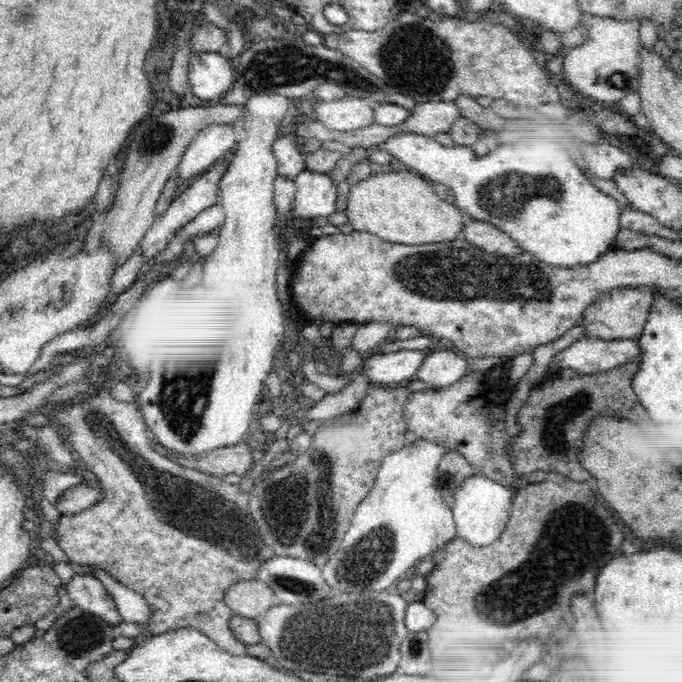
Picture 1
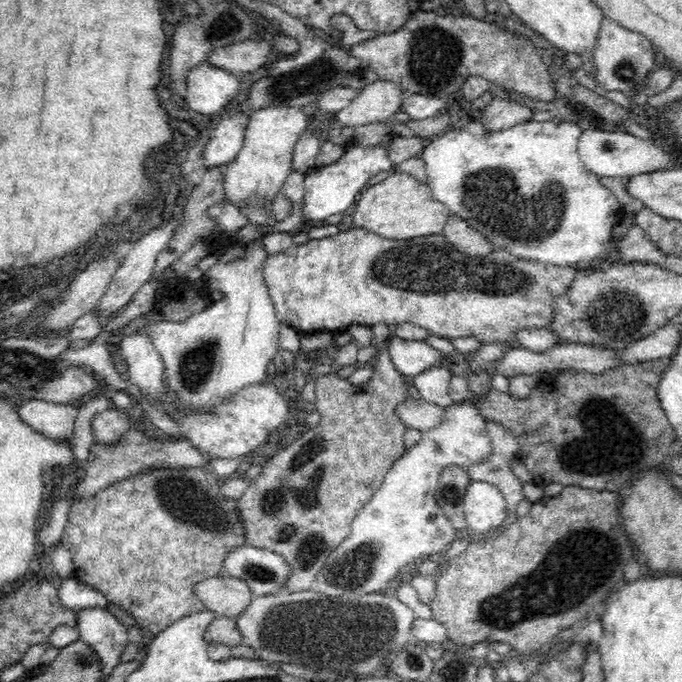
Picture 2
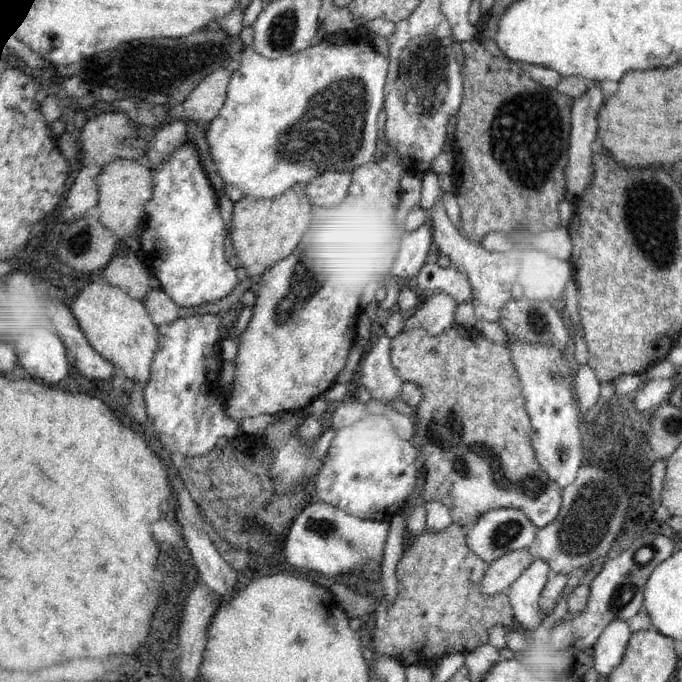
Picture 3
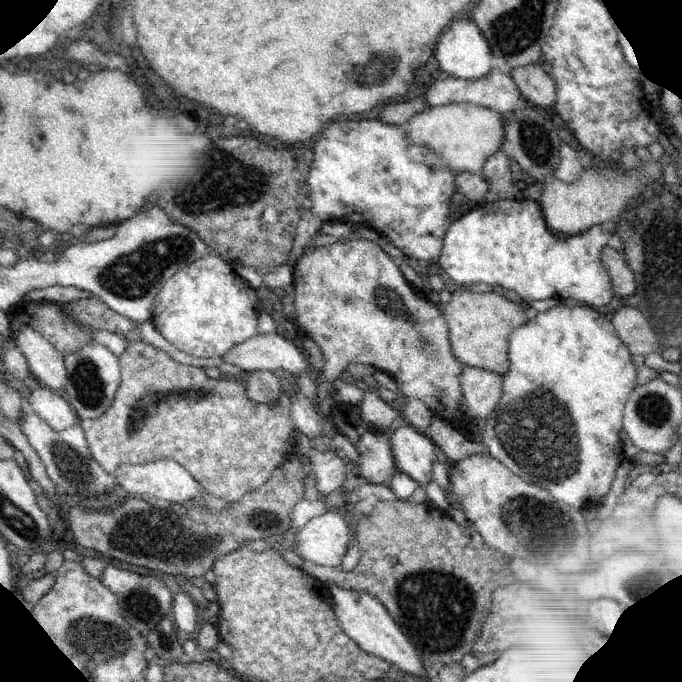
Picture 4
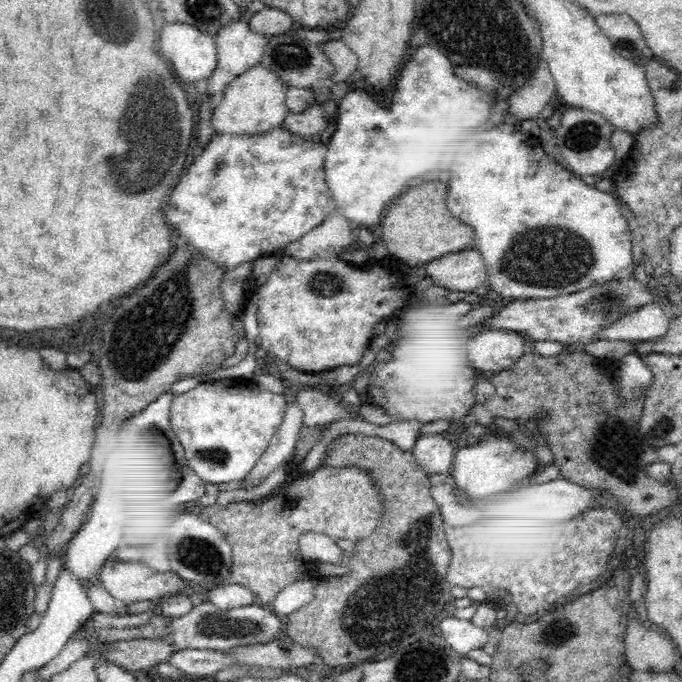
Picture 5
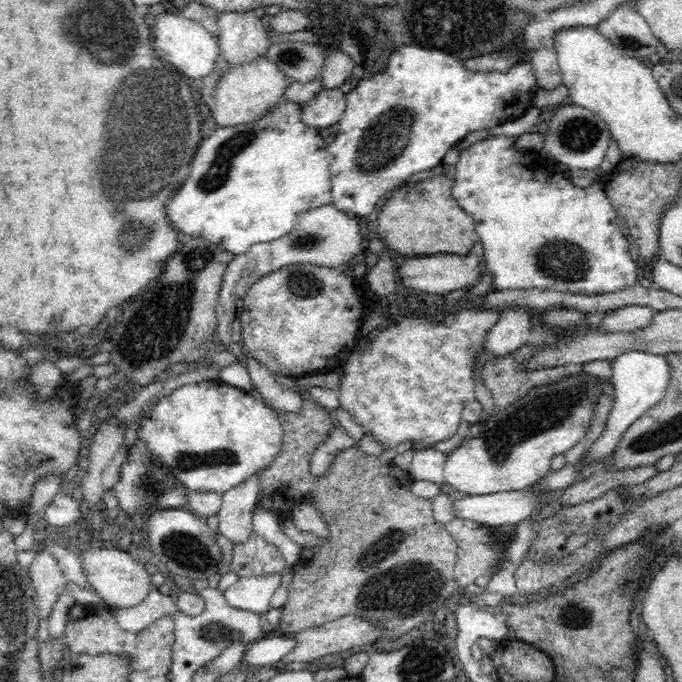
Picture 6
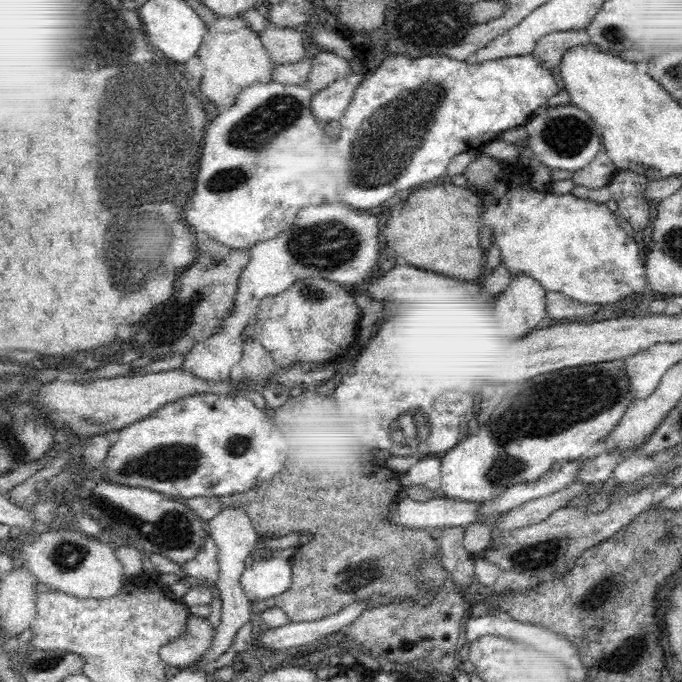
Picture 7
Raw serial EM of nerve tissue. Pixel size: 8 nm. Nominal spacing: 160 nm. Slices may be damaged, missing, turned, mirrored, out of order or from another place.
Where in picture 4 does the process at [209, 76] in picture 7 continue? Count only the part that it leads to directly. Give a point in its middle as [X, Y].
[465, 137]

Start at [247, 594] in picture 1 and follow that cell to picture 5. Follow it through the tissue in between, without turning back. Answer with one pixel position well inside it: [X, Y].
[128, 582]

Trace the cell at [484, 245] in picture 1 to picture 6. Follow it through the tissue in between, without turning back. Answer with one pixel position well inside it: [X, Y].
[441, 273]

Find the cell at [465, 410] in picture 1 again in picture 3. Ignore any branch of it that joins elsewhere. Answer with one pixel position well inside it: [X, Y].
[436, 315]

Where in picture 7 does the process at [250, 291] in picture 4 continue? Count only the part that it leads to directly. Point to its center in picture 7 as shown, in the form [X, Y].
[204, 446]

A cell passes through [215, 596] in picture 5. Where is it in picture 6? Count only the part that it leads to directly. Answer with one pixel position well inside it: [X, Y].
[255, 593]

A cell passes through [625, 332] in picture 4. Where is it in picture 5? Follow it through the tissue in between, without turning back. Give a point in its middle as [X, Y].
[527, 104]

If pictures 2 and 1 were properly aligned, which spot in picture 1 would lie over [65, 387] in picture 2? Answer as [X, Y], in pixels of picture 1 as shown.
[66, 402]

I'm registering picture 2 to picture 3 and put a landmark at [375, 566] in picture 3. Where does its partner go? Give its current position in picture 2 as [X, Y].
[140, 468]

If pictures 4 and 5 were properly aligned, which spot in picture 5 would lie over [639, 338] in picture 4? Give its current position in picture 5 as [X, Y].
[526, 107]

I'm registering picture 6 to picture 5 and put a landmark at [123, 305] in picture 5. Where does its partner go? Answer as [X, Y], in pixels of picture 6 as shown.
[121, 299]

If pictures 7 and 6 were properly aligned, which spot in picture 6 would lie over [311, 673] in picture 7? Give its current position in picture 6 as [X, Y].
[315, 669]

